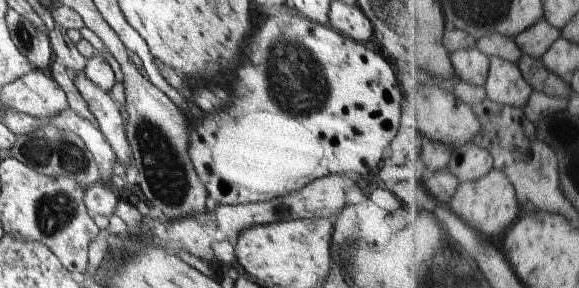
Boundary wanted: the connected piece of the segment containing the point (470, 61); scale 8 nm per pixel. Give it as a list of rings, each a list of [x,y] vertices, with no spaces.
[[[464,49],[452,54],[452,64],[455,66],[456,76],[474,84],[487,85],[493,56],[486,54],[482,49]]]

